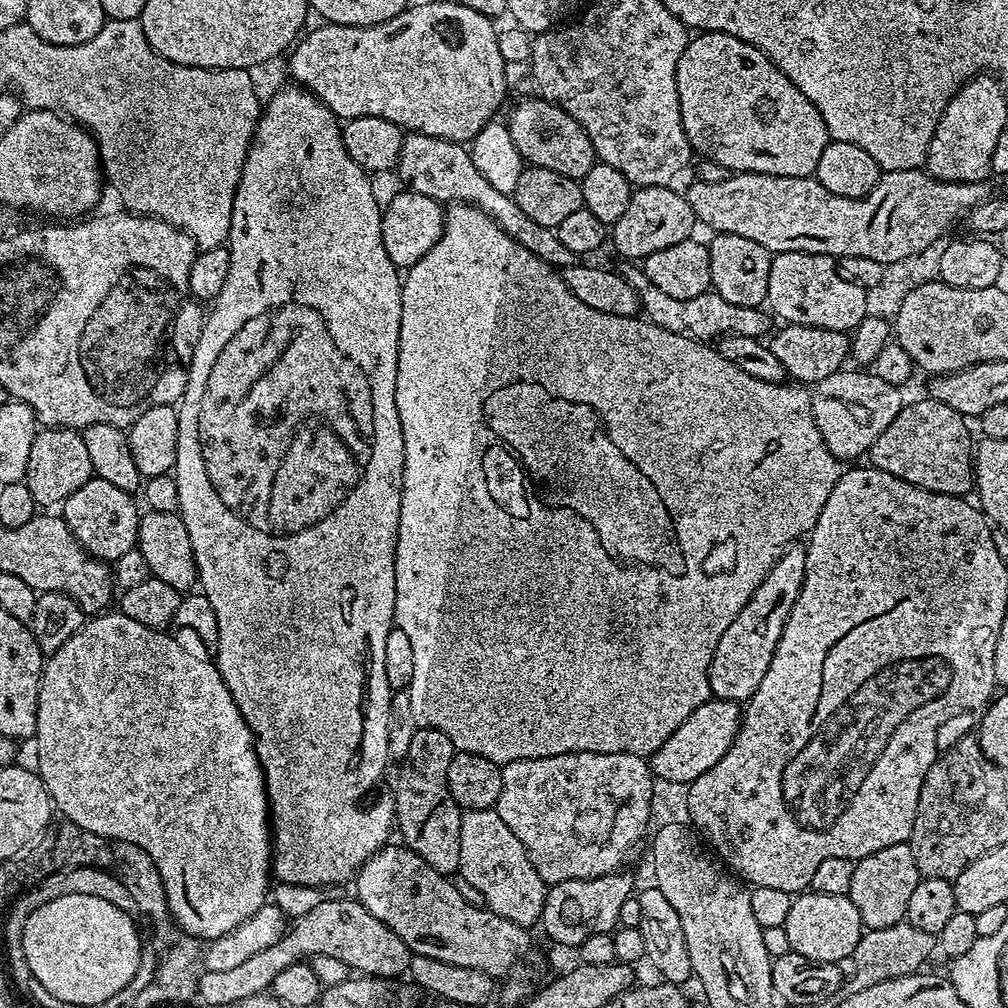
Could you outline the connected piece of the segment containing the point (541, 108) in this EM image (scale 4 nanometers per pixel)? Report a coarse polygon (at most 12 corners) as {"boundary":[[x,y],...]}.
{"boundary":[[543,98],[506,123],[525,165],[583,180],[598,161],[582,126]]}

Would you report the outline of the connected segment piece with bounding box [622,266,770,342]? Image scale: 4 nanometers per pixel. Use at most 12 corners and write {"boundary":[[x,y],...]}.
{"boundary":[[643,267],[622,274],[643,315],[682,338],[769,335],[763,307],[711,290],[670,298]]}

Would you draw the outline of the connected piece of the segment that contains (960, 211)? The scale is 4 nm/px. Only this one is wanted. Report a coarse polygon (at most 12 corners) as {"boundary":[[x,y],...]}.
{"boundary":[[883,173],[863,200],[812,176],[693,179],[713,233],[773,254],[922,252],[987,183]]}

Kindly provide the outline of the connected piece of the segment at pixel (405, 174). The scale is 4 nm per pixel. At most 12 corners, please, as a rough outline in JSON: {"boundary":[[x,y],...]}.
{"boundary":[[407,133],[409,191],[482,209],[557,270],[580,258],[495,190],[465,145]]}

